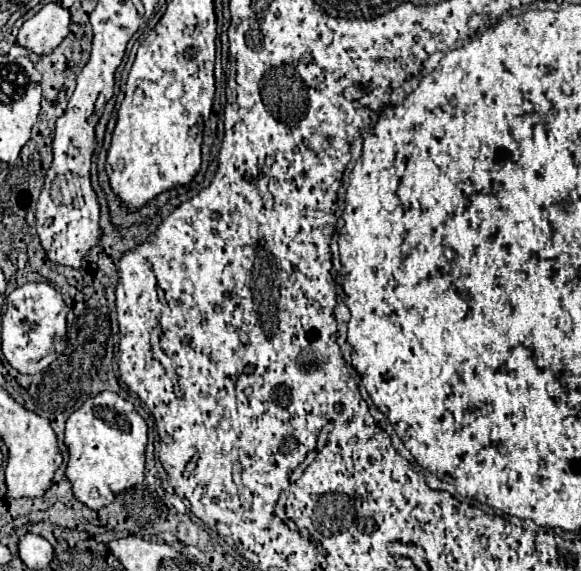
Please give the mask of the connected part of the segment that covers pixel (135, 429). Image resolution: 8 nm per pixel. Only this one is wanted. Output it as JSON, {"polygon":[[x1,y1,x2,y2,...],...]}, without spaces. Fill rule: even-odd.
{"polygon":[[100,392,94,398,88,398,80,410,76,410,66,420,66,432,64,432,64,444,68,448,68,466,66,466,66,478,72,484,74,496,86,504,92,510,100,510,108,506,114,496,126,488,132,488,144,480,144,450,146,450,146,438,148,438,148,426,144,418,134,410,130,402,120,398,114,392]]}

